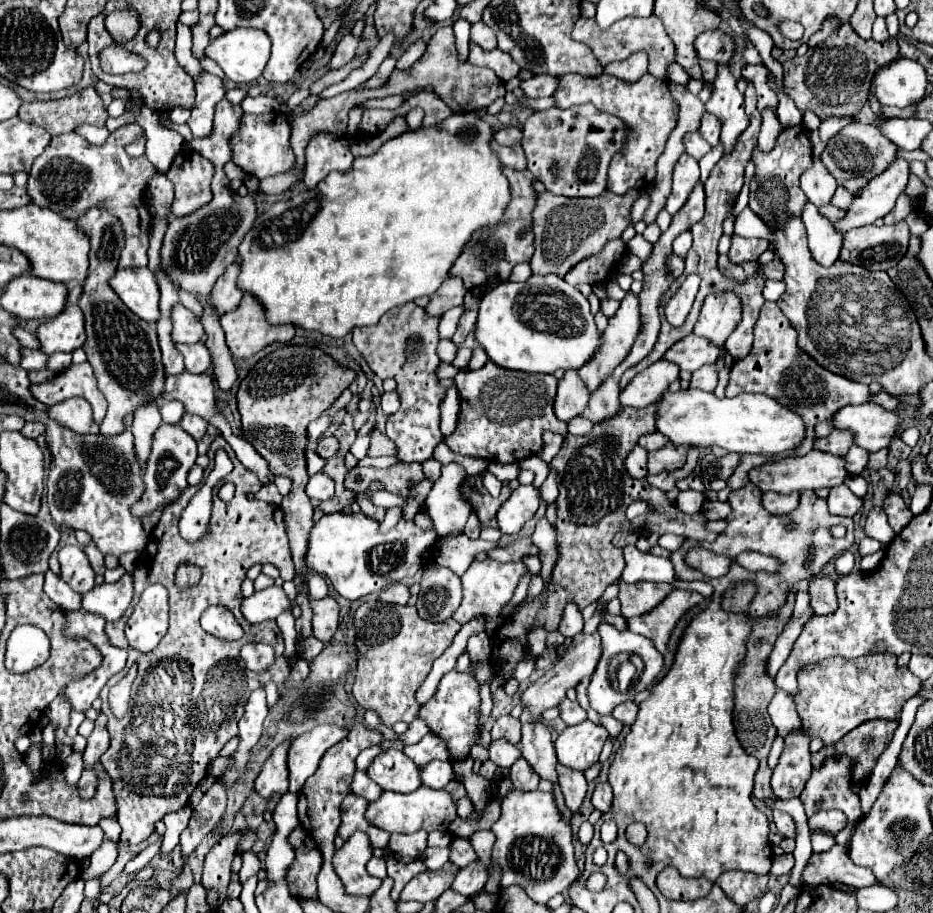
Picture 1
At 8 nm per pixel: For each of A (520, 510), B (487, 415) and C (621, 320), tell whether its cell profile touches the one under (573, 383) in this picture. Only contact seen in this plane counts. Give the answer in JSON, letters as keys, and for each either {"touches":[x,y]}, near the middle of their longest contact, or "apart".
{"A":"apart","B":{"touches":[553,408]},"C":{"touches":[582,383]}}

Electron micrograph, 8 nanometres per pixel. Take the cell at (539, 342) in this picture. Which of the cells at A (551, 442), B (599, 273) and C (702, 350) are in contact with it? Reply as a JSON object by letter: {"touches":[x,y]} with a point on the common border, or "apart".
{"A":"apart","B":{"touches":[568,282]},"C":"apart"}

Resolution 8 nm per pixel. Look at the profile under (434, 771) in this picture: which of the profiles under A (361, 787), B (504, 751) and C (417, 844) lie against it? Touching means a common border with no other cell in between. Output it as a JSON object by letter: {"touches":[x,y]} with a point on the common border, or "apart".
{"A":"apart","B":"apart","C":"apart"}

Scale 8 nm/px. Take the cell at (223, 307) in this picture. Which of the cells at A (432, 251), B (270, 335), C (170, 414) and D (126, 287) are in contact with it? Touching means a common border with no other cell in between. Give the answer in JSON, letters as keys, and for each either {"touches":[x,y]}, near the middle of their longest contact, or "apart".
{"A":{"touches":[236,279]},"B":{"touches":[234,309]},"C":"apart","D":"apart"}

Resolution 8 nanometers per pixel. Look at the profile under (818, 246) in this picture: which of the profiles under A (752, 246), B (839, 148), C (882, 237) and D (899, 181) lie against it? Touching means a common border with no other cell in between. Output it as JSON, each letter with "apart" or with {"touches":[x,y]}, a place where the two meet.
{"A":"apart","B":"apart","C":{"touches":[840,247]},"D":{"touches":[836,229]}}

